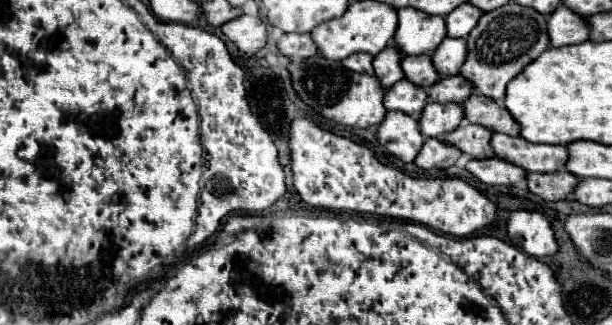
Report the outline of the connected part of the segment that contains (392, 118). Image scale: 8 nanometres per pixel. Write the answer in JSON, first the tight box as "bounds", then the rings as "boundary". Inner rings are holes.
{"bounds":[376,112,424,162],"boundary":[[[386,112],[376,128],[378,144],[402,162],[412,162],[424,144],[418,122],[404,112]]]}

